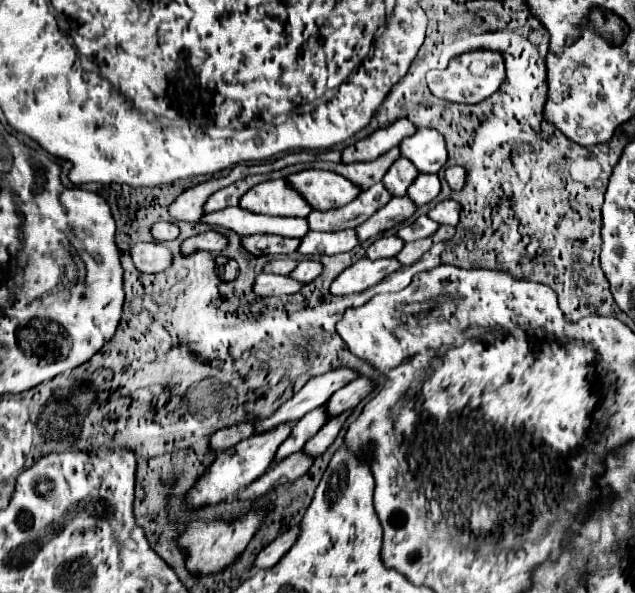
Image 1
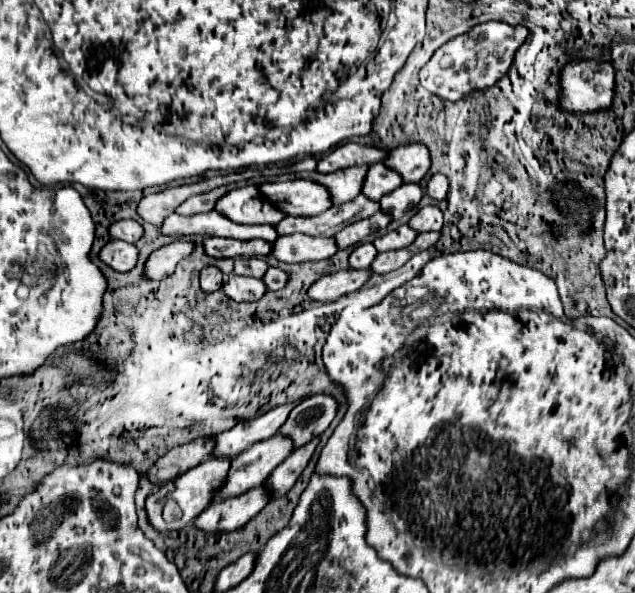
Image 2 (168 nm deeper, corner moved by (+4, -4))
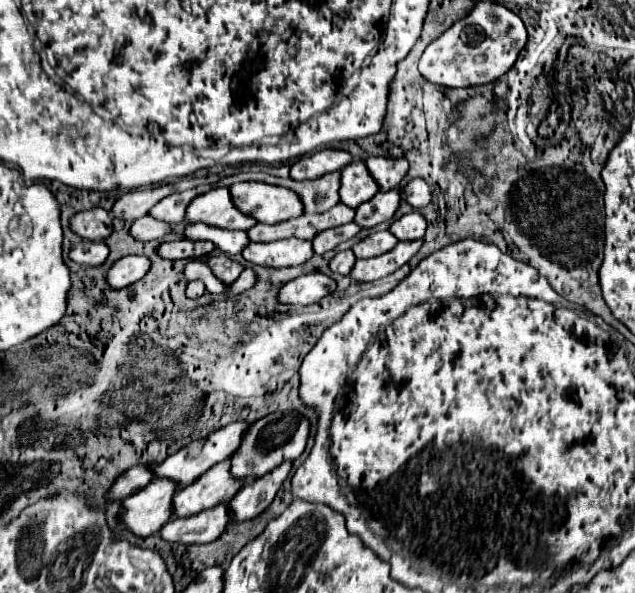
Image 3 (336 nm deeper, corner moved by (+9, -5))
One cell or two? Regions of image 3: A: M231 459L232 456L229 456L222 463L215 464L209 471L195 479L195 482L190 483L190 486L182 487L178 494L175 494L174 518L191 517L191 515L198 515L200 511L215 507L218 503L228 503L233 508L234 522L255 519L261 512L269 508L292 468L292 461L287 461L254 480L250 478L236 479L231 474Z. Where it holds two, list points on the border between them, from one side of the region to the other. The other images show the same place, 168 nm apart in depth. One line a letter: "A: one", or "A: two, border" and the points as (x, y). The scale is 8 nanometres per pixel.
A: two, border (251, 479), (240, 491), (230, 503)

